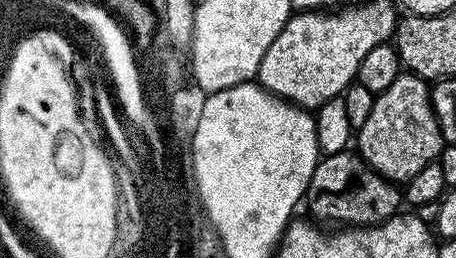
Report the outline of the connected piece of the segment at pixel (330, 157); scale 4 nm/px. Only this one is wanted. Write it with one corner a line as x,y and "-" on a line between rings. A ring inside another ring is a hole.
351,149
343,150
337,154
326,154
321,157
314,168
314,176
310,176
308,193
306,195
306,206
312,209
311,217
317,223
328,224
324,222
340,222
336,224
347,224
353,226
376,226
379,222
385,222
388,218
401,213
402,210
402,190
397,183
390,182
388,179
376,173
359,153

